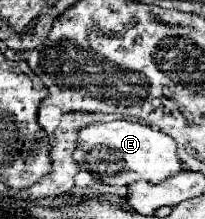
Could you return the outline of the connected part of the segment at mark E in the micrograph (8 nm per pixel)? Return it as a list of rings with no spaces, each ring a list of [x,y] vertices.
[[[110,121],[84,127],[74,151],[74,161],[94,179],[106,185],[130,185],[136,181],[160,183],[182,169],[182,161],[176,153],[176,141],[148,125],[130,123],[130,121]]]

